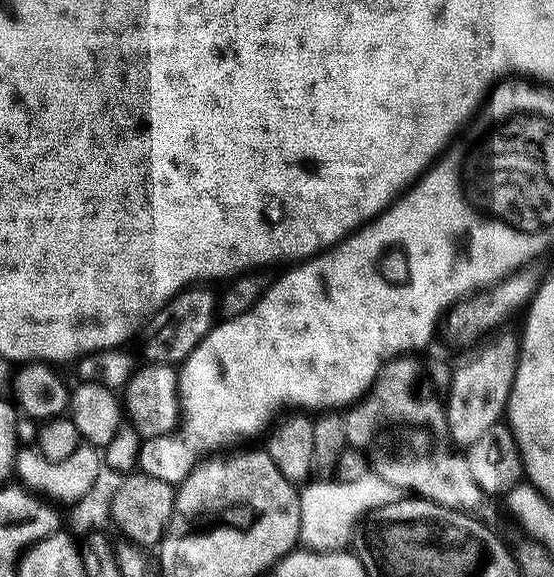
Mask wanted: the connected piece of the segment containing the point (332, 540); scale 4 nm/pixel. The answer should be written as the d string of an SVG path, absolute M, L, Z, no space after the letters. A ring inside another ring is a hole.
M367 473L350 482L339 479L312 481L305 484L299 494L300 541L305 548L313 552L333 552L343 548L347 539L349 542L355 525L366 514L390 503L403 501L406 497L403 488L375 473Z

